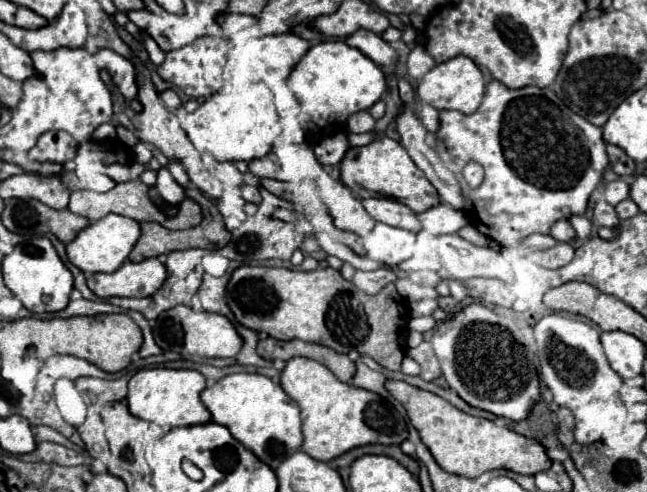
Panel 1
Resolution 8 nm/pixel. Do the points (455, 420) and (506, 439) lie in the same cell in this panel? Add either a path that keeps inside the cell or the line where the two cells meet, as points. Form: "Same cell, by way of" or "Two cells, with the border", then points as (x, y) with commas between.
Same cell, by way of (480, 432)

